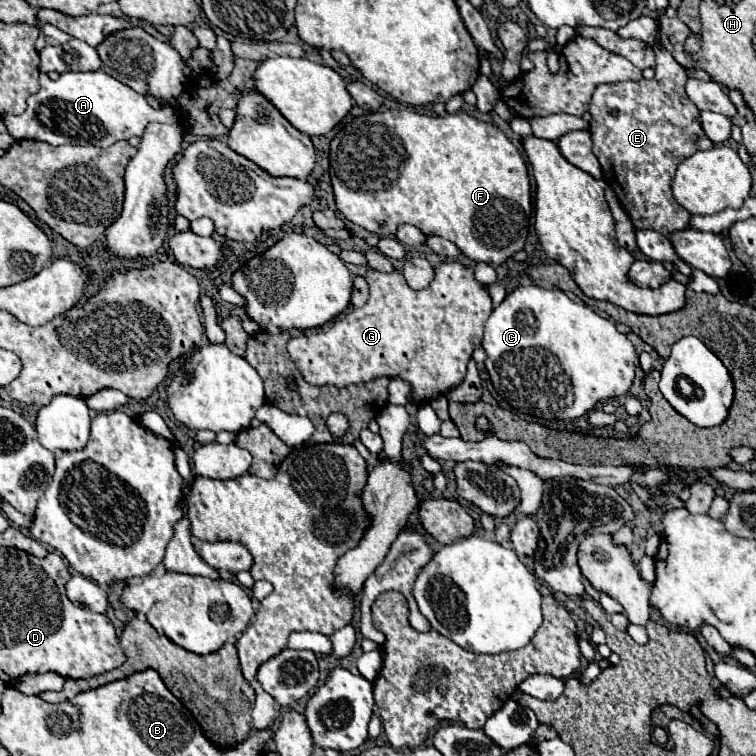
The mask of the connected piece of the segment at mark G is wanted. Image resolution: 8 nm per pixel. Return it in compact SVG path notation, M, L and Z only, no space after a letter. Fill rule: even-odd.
M441 262L435 268L433 282L423 290L413 290L405 282L399 270L389 274L371 270L365 274L369 284L369 300L361 308L353 308L345 318L337 320L327 332L313 336L297 336L289 340L289 356L303 374L303 378L313 386L337 386L345 388L349 384L363 384L375 378L399 378L411 384L409 402L419 406L427 404L449 390L459 386L465 378L471 354L483 340L483 326L493 312L493 300L485 284L475 280L473 268L461 262Z

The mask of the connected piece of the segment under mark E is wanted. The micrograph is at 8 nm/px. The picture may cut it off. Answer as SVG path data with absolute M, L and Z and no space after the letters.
M653 46L657 52L655 78L653 80L637 80L637 82L617 82L617 84L599 84L591 96L591 122L589 132L593 136L593 154L599 158L603 168L605 182L615 190L621 206L627 210L635 228L655 230L659 234L671 234L675 230L683 230L689 226L691 214L675 200L671 182L675 176L675 168L681 160L689 158L699 150L711 150L715 144L705 136L699 122L699 108L689 100L685 92L687 74L681 64L661 46Z

